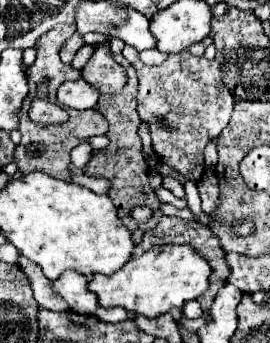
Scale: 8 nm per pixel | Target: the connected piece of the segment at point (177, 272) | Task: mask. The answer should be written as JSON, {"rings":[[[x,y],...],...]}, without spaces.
{"rings":[[[164,244],[154,246],[138,258],[128,260],[114,274],[96,274],[88,282],[88,288],[98,296],[100,306],[122,306],[134,314],[144,314],[154,318],[158,314],[180,310],[186,302],[196,300],[204,290],[208,290],[208,282],[212,276],[212,266],[200,252],[192,250],[192,246],[184,244]]]}

